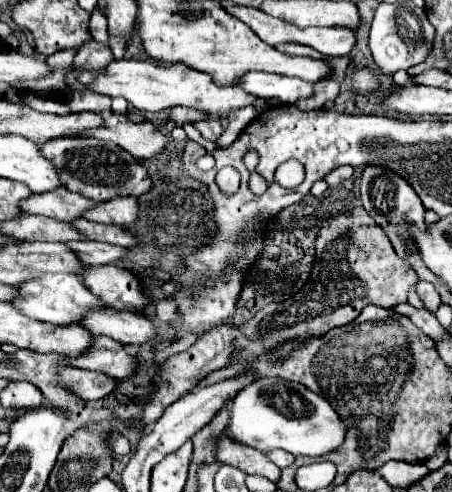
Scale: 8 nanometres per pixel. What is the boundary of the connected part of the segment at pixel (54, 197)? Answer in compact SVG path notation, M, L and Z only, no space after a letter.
M54 190L48 194L34 194L24 202L26 214L42 214L48 218L56 218L62 222L74 222L82 218L82 214L90 208L94 208L96 202L90 198L84 198L80 194L64 190Z

